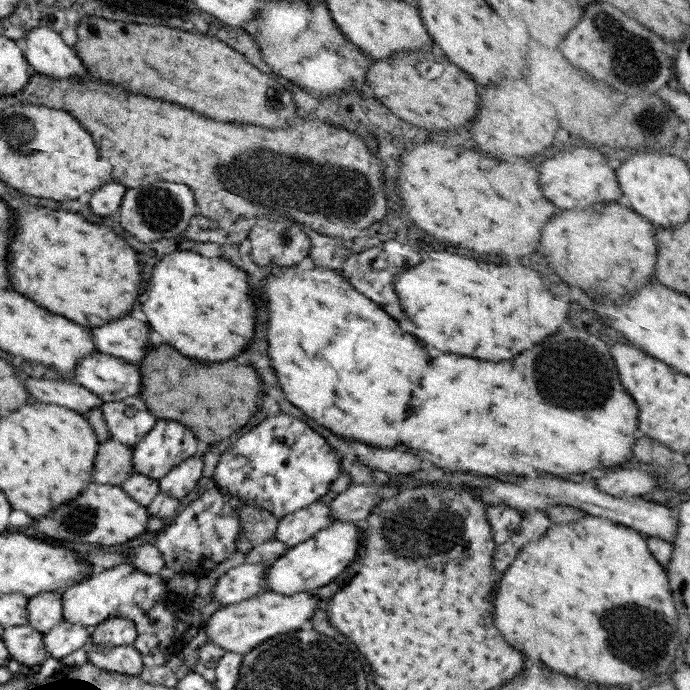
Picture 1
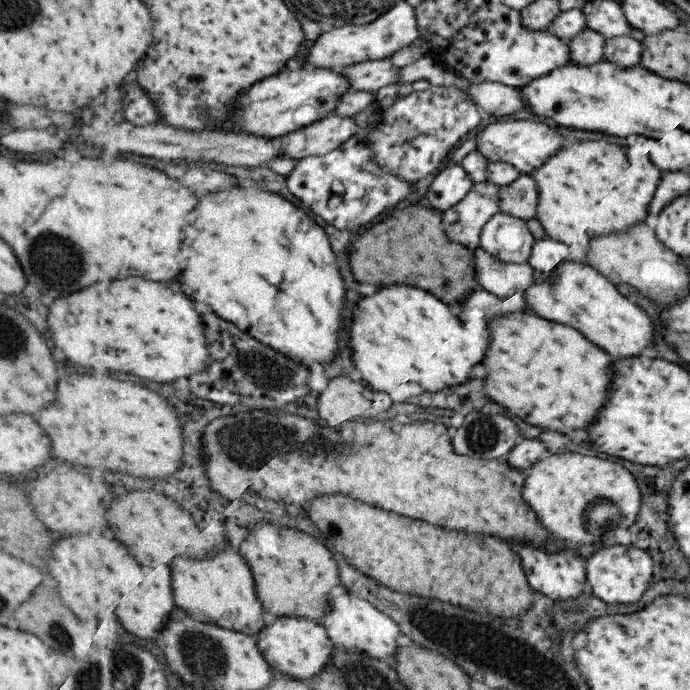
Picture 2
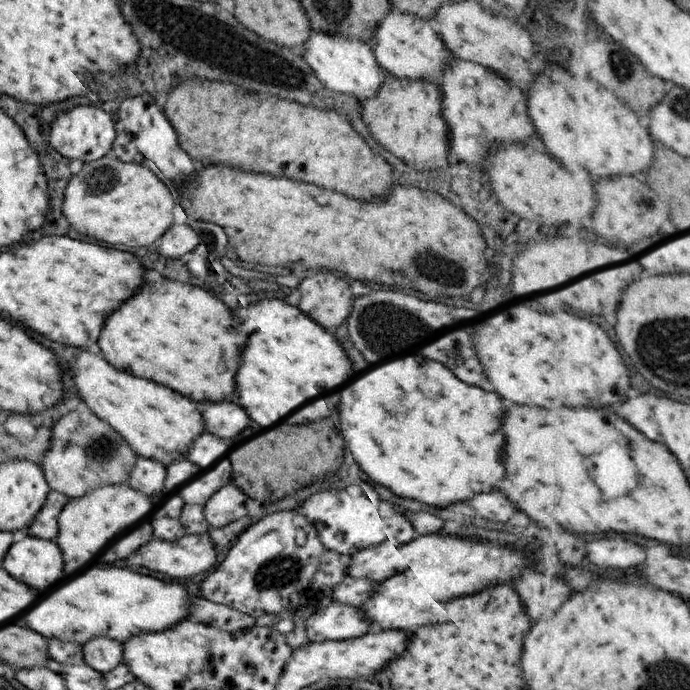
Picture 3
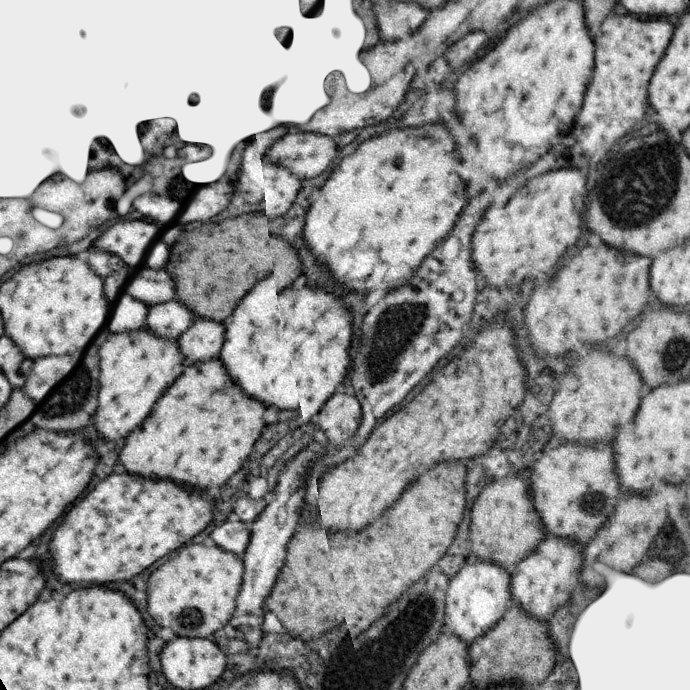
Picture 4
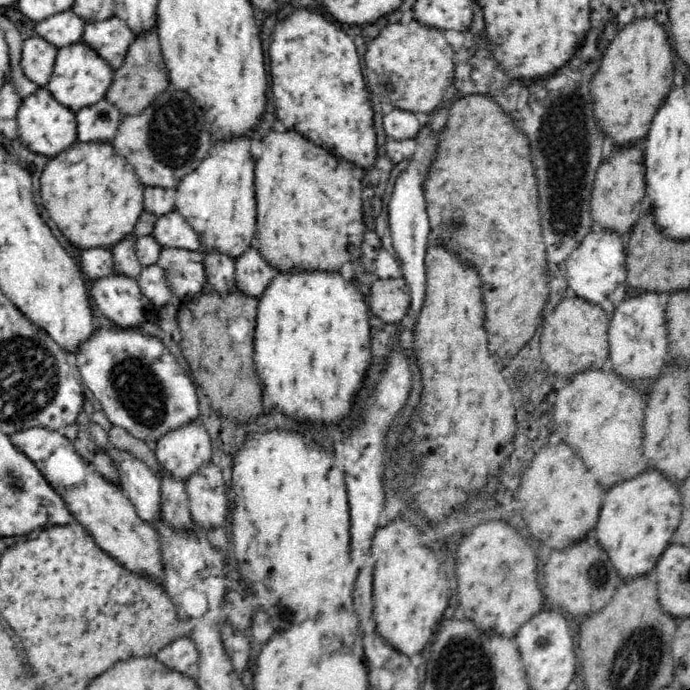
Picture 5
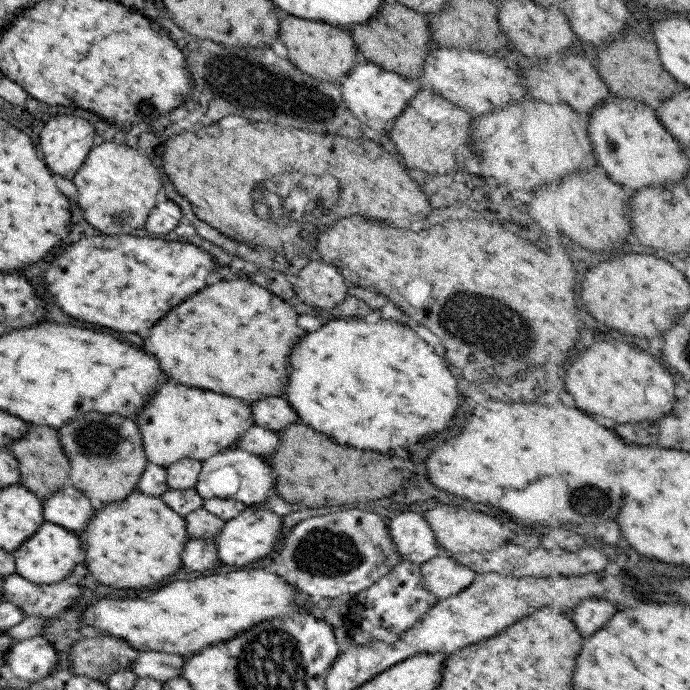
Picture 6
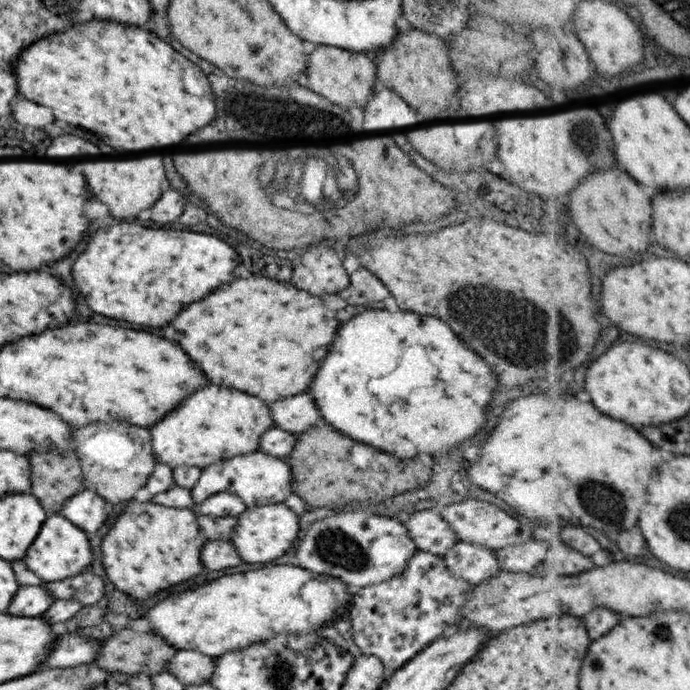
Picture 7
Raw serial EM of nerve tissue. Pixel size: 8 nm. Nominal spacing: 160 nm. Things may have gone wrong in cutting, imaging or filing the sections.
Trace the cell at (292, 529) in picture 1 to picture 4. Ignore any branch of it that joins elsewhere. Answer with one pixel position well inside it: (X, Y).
(305, 154)

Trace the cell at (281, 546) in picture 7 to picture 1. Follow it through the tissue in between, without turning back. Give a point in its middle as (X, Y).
(103, 515)

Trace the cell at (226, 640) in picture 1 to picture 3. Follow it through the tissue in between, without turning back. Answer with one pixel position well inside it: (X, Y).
(356, 659)

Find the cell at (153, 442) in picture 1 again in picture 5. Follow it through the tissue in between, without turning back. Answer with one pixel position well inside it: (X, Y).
(183, 270)

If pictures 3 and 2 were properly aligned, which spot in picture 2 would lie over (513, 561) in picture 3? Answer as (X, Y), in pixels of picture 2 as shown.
(147, 121)

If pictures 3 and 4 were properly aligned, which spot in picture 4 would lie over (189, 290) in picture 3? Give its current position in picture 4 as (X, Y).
(214, 488)

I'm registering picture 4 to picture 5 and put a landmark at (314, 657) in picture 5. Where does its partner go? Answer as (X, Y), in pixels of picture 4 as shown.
(519, 94)

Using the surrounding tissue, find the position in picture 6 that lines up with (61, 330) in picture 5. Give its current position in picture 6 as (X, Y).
(233, 607)

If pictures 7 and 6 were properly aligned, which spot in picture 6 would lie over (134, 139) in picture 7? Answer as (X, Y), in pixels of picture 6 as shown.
(132, 122)

